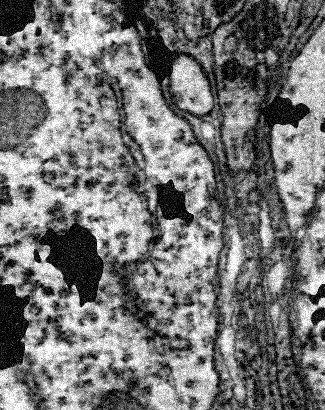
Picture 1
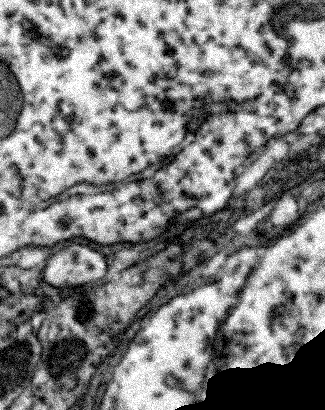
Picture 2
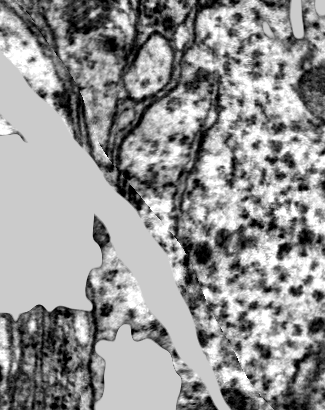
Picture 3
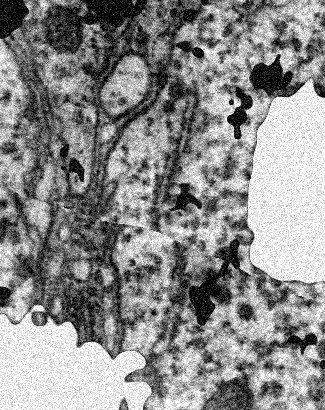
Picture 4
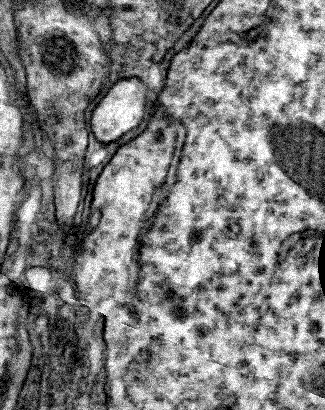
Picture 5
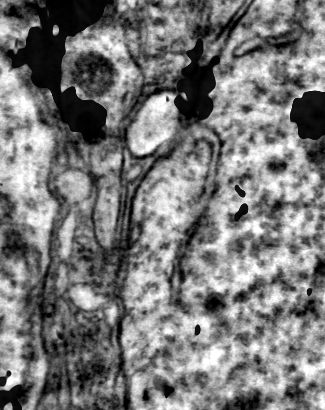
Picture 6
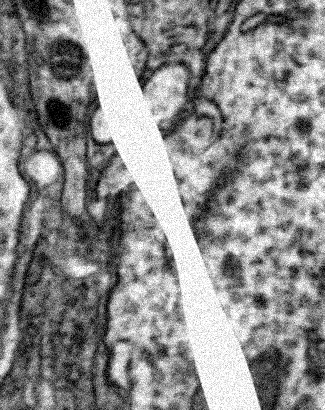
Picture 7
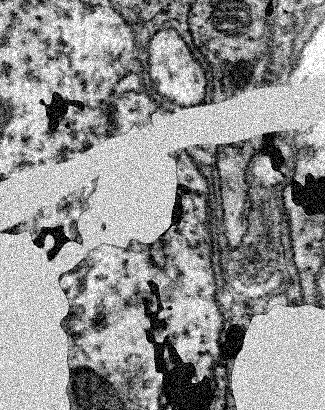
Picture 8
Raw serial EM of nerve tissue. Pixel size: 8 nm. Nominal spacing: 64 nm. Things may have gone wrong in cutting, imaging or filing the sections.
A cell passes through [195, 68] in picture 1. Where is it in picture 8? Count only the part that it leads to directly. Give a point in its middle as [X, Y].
[173, 74]

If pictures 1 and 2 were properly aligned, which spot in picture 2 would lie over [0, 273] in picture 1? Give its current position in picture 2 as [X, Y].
[116, 7]

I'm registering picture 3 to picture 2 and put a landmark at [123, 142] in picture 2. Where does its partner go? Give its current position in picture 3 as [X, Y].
[226, 175]

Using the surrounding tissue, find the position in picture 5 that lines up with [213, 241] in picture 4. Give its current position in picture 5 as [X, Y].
[196, 272]

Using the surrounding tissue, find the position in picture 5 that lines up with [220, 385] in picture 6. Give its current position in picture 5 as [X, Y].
[201, 386]

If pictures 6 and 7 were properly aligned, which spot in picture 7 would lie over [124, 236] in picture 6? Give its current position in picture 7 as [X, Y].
[113, 205]

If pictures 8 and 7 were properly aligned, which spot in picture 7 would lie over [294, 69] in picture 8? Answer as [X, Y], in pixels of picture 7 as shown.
[9, 105]

